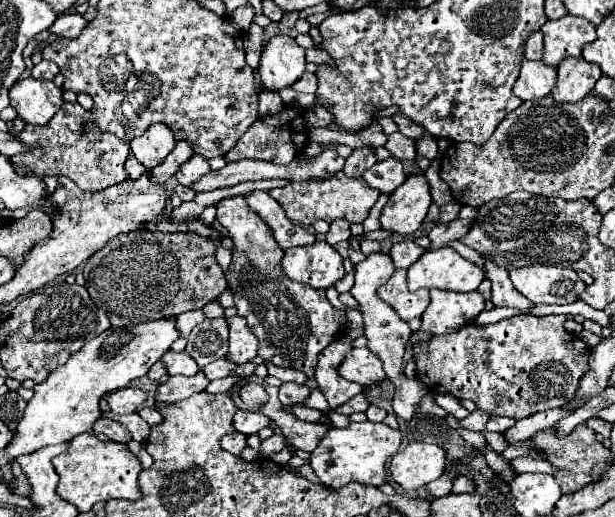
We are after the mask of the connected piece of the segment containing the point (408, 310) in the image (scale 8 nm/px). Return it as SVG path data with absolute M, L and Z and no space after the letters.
M395 269L391 279L377 289L377 295L387 301L405 323L409 323L411 331L419 331L421 315L429 305L429 289L411 293L407 289L407 269Z

